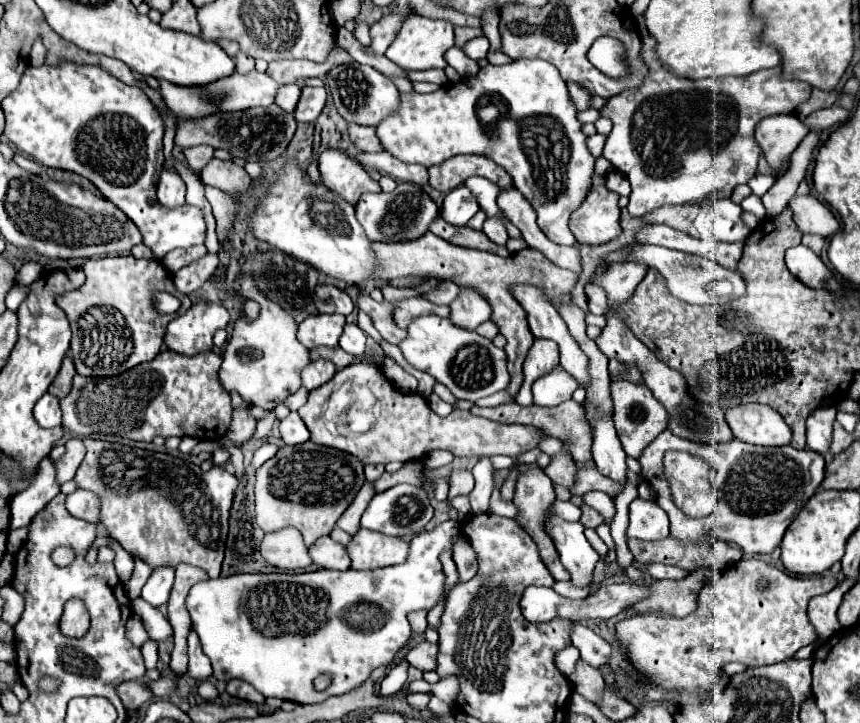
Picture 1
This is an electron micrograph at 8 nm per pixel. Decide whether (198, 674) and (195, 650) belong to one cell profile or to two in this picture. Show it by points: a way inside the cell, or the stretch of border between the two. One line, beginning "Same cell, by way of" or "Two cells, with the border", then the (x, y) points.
Same cell, by way of (200, 662)

